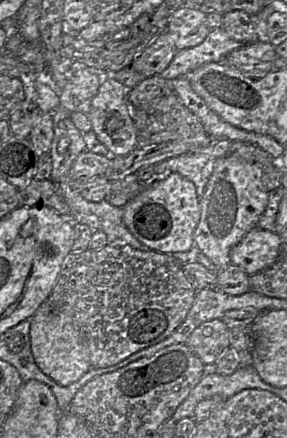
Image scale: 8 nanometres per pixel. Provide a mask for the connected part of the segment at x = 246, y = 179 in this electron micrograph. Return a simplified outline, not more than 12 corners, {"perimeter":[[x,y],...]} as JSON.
{"perimeter":[[220,157],[195,245],[219,268],[268,203],[263,170]]}

